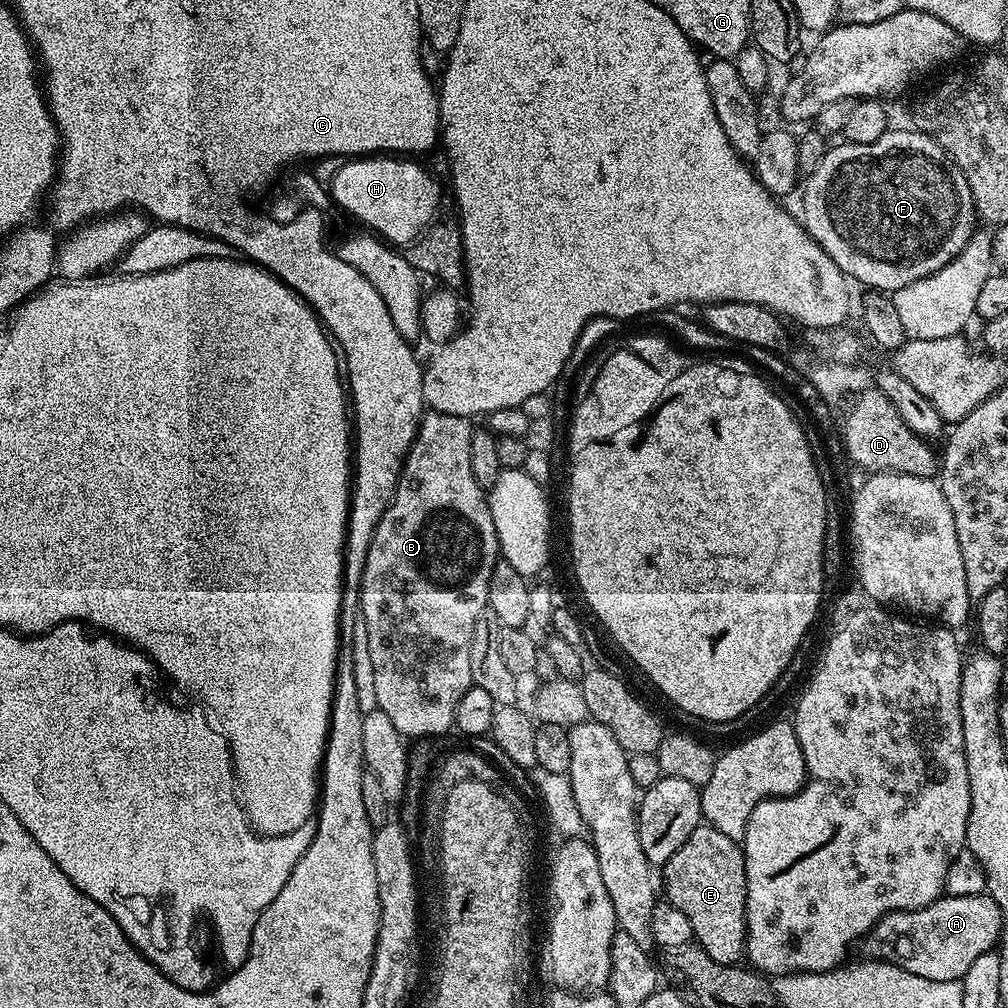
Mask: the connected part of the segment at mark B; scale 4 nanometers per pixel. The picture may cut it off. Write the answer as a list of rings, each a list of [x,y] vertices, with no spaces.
[[[425,411],[420,417],[420,429],[416,431],[416,440],[412,449],[404,458],[404,468],[400,472],[400,481],[396,487],[394,498],[376,524],[370,542],[370,550],[366,554],[366,566],[362,574],[361,598],[362,614],[368,627],[369,650],[371,665],[374,666],[375,693],[377,707],[398,726],[401,736],[405,738],[443,737],[447,728],[455,725],[455,712],[458,704],[473,686],[472,683],[472,639],[478,634],[476,623],[480,615],[485,615],[488,606],[488,587],[490,574],[494,574],[494,566],[501,559],[498,534],[494,530],[494,518],[490,518],[490,506],[486,489],[478,486],[478,478],[474,478],[474,470],[470,470],[470,442],[474,431],[473,421],[467,416],[458,414],[442,414],[441,412]]]

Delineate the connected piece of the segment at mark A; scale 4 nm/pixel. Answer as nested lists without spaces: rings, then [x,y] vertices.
[[[945,894],[925,908],[888,912],[863,937],[863,955],[918,974],[918,978],[930,978],[930,982],[963,981],[973,962],[999,945],[1001,930],[1002,914],[988,895],[958,898]]]

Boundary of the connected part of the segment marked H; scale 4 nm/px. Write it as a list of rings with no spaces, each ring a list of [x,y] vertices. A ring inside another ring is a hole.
[[[367,156],[362,163],[344,168],[336,178],[336,198],[348,204],[349,217],[366,224],[394,246],[407,246],[423,235],[436,219],[440,184],[420,164],[400,156]]]

